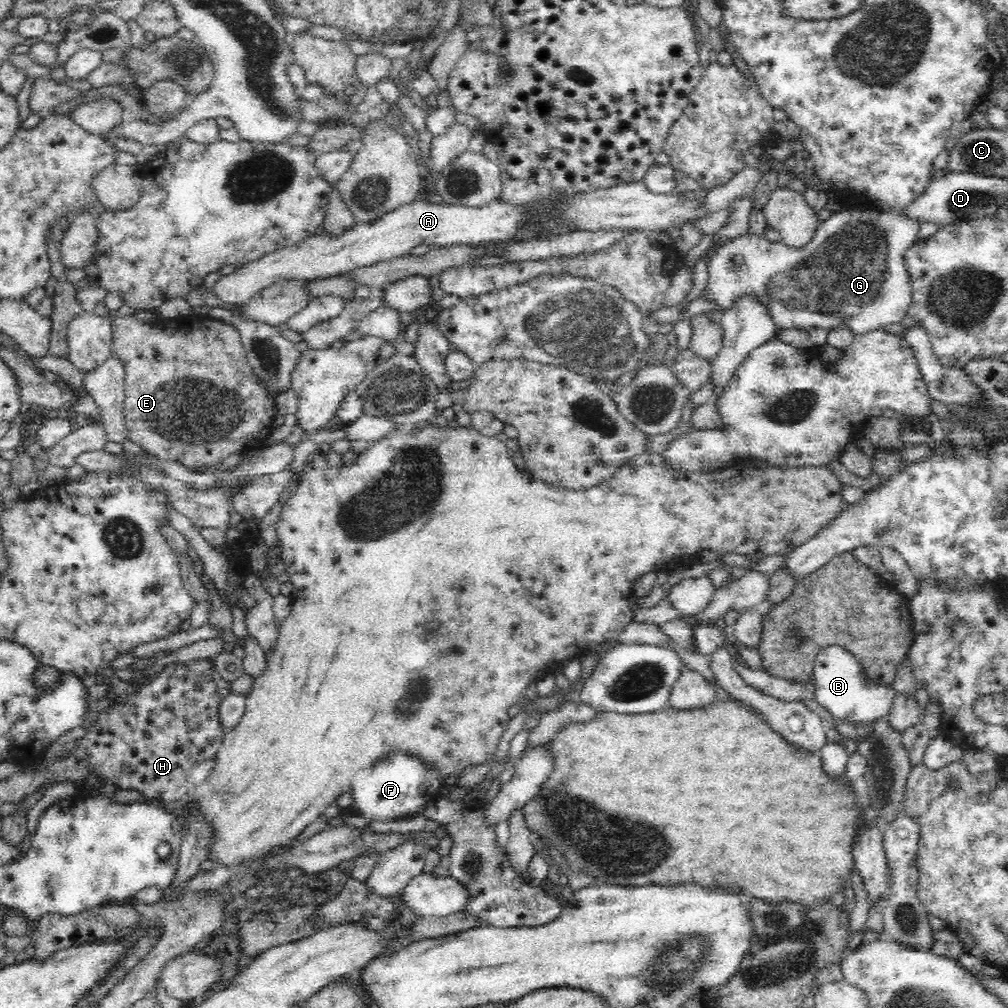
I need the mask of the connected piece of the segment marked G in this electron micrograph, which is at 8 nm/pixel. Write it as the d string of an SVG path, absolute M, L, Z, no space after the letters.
M848 208L846 211L832 213L830 218L821 222L818 230L816 230L814 240L810 240L810 244L806 244L804 248L792 248L782 244L780 241L772 242L764 234L758 233L737 237L734 242L722 246L720 250L716 249L716 254L714 253L710 262L708 262L708 284L706 284L706 288L702 292L702 298L708 300L710 304L716 304L720 308L720 313L724 315L731 309L734 309L737 302L743 297L754 297L756 301L762 302L764 309L766 309L766 315L772 318L772 323L774 323L775 328L778 330L800 330L800 332L806 331L806 333L810 333L813 329L824 329L830 332L838 327L846 327L856 336L864 335L866 332L877 329L884 329L888 324L902 322L913 306L914 283L912 283L912 273L908 269L908 263L906 263L906 252L916 244L919 226L918 222L906 218L899 212L888 212L874 208L866 210Z

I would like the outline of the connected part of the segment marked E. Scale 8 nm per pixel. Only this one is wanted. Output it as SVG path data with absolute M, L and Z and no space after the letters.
M192 314L190 316L176 316L175 318L159 318L155 322L145 324L134 315L114 318L112 322L112 356L126 362L125 371L125 406L124 417L128 421L131 431L131 441L138 444L146 452L160 459L174 460L186 466L187 469L198 473L216 468L222 464L224 458L238 454L238 452L262 448L273 430L273 418L276 410L274 398L260 386L260 380L254 372L247 358L246 347L241 340L241 333L232 325L220 319L210 318L208 315Z

